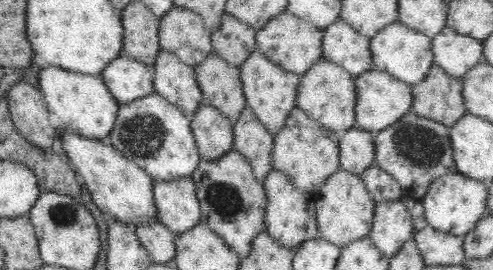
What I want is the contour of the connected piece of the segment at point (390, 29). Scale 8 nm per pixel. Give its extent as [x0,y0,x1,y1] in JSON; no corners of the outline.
[369,21,434,84]

